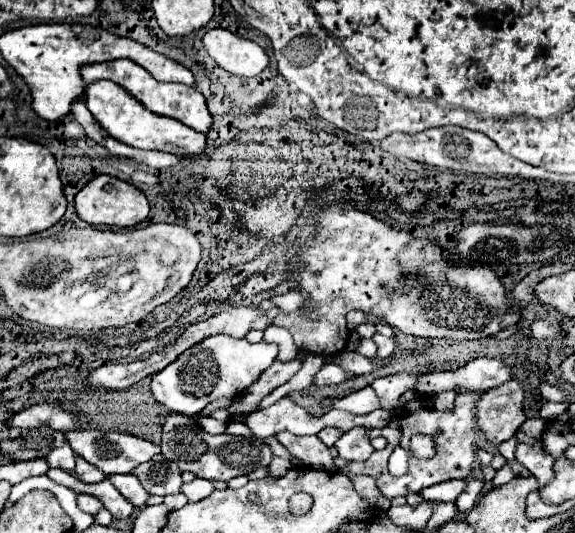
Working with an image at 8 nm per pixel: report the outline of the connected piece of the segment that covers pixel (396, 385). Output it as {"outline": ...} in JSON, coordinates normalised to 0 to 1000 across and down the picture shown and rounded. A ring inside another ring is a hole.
{"outline":[[[687,702],[687,705],[656,709],[645,724],[652,728],[652,735],[664,754],[664,765],[680,777],[690,777],[696,769],[694,743],[701,735],[715,732],[718,717],[725,717],[725,709],[729,709],[729,702]]]}

